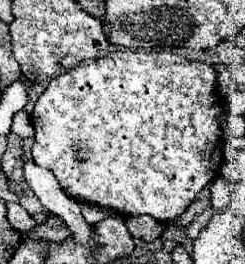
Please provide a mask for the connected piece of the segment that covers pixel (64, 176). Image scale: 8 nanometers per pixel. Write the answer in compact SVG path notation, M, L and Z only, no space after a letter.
M119 50L119 52L109 52L99 60L93 60L91 64L77 66L57 78L53 78L47 86L47 90L37 98L35 110L31 114L31 124L35 128L35 142L31 148L33 162L51 170L61 186L61 190L73 198L75 202L87 202L87 204L97 204L101 208L109 208L113 212L121 212L121 216L141 216L147 214L159 222L169 222L179 218L187 206L195 200L195 196L219 174L221 164L223 164L223 148L221 148L221 138L225 136L225 130L221 128L219 120L229 118L229 108L225 98L221 96L221 84L219 84L219 74L215 68L207 62L197 62L197 60L187 60L179 54L171 52L131 52L131 50Z

